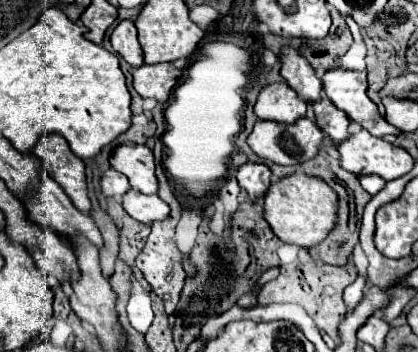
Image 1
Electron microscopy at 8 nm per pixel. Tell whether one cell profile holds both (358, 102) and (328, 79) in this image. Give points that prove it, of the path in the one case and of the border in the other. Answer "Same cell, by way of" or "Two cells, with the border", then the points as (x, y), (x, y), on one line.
Same cell, by way of (349, 96)

